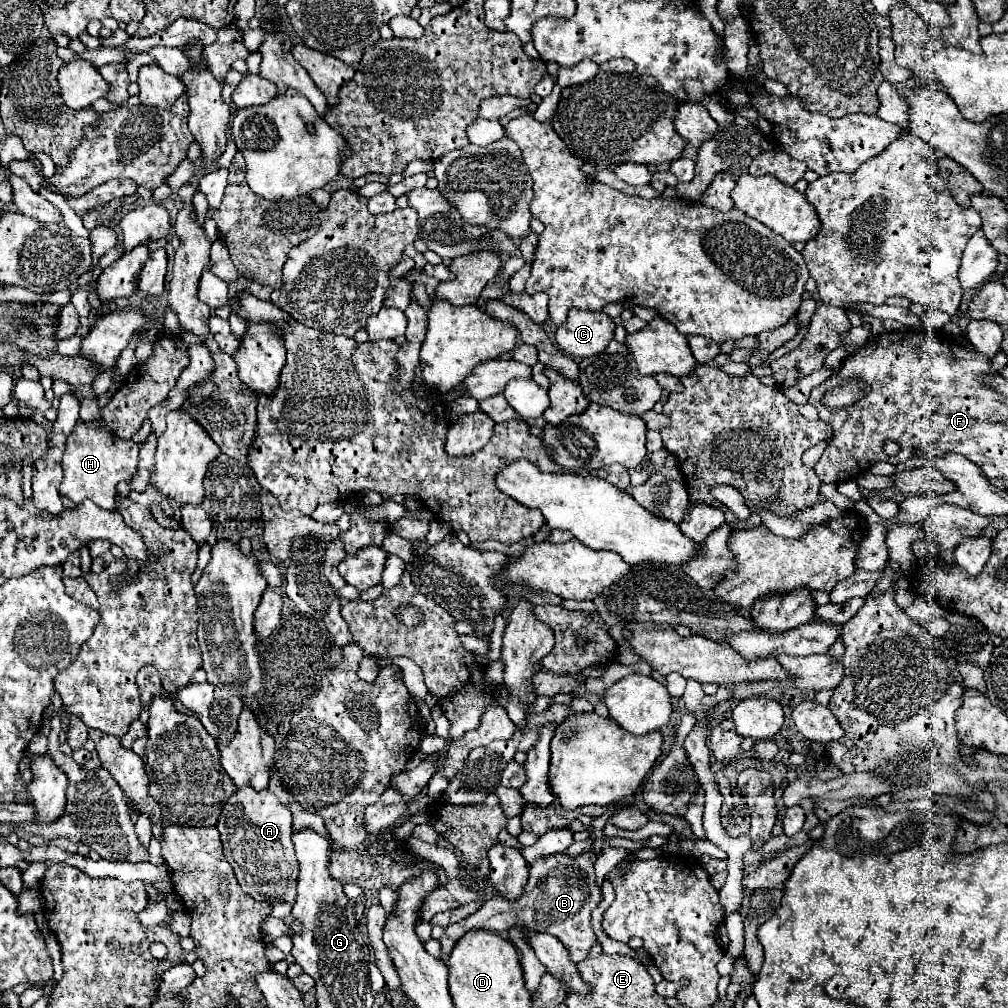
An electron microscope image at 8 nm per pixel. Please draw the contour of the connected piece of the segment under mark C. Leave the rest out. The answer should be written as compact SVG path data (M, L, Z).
M570 309L566 321L556 331L556 343L570 357L590 357L602 353L614 339L614 321L606 313Z

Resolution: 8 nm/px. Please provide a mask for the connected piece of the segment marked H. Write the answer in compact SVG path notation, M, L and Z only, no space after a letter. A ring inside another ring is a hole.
M78 423L78 427L70 433L62 469L64 479L58 485L60 495L72 499L76 505L80 505L84 499L94 501L98 507L112 511L116 505L116 485L120 481L132 479L138 465L138 449L140 447L134 441L118 439L108 433L102 425L96 423Z

